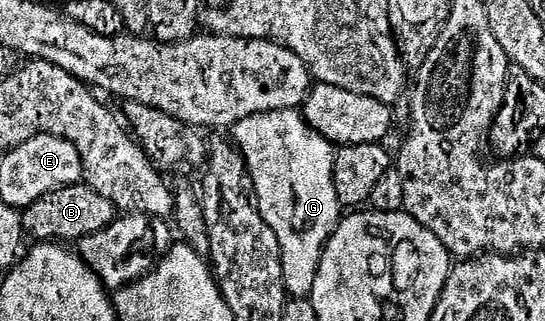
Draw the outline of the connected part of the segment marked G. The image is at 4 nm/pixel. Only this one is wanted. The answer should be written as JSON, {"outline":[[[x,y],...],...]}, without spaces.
{"outline":[[[295,110],[250,116],[237,122],[233,134],[253,178],[261,218],[277,234],[288,297],[310,297],[313,282],[317,282],[323,247],[341,219],[341,205],[333,182],[336,145],[313,130]]]}

